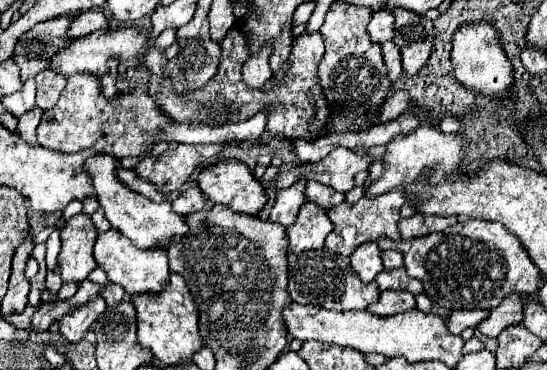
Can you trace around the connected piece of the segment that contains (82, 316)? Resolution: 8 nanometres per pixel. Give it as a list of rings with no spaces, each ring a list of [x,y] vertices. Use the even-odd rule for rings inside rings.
[[[93,298],[89,304],[77,308],[73,314],[65,316],[61,322],[59,322],[59,330],[63,334],[65,340],[69,340],[71,344],[75,342],[81,342],[85,332],[91,328],[91,324],[99,318],[99,314],[105,310],[105,302],[99,298]],[[99,300],[99,304],[97,304]]]

